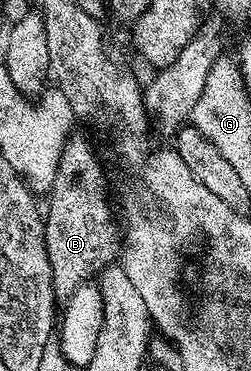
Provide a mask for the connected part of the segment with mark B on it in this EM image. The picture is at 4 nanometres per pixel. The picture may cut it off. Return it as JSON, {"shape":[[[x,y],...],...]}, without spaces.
{"shape":[[[73,138],[65,145],[50,188],[52,197],[44,213],[44,242],[56,287],[65,287],[65,292],[70,293],[117,260],[122,248],[120,227],[112,221],[104,171],[84,140]]]}

